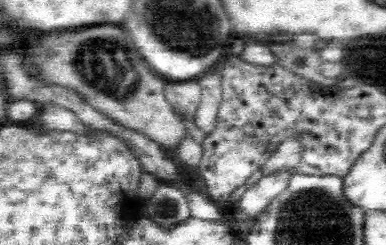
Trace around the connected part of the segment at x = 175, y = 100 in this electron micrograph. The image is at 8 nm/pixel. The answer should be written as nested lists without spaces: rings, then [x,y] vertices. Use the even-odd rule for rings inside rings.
[[[167,83],[164,94],[173,112],[179,117],[188,116],[194,119],[201,99],[201,88],[197,83]]]

